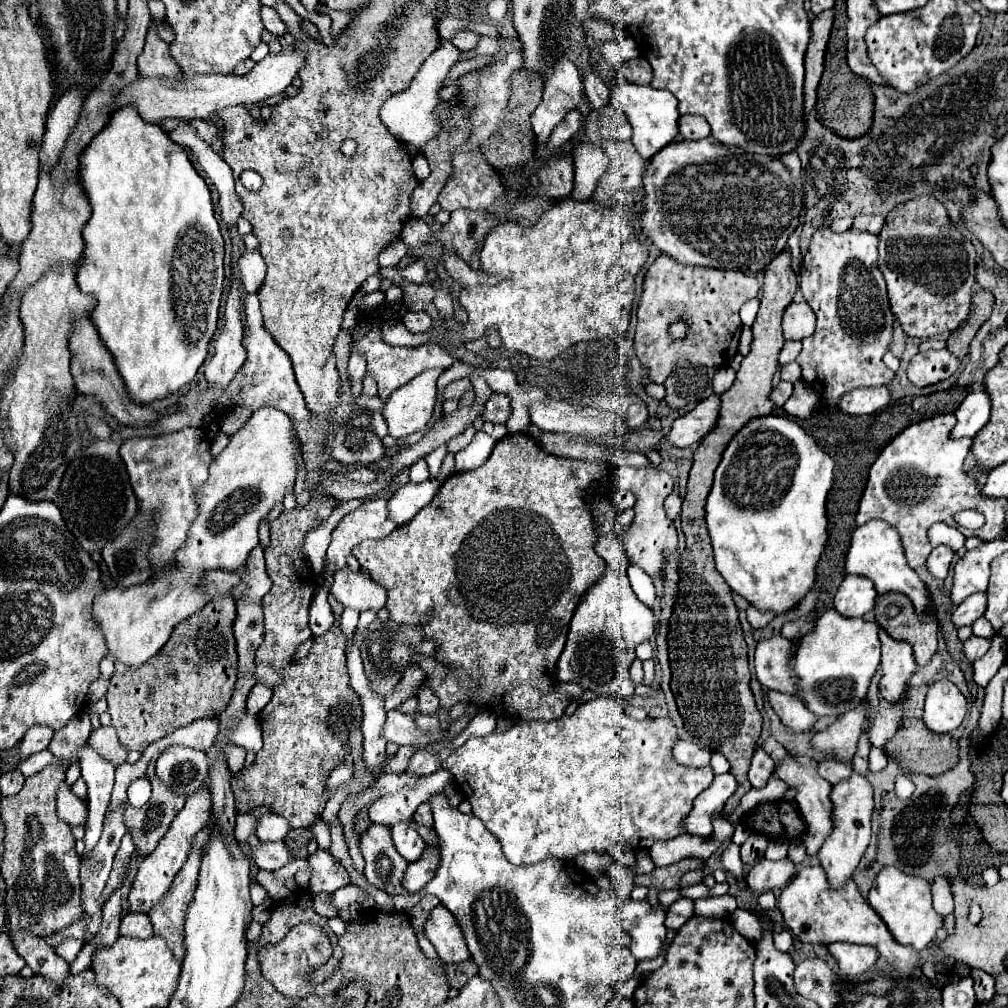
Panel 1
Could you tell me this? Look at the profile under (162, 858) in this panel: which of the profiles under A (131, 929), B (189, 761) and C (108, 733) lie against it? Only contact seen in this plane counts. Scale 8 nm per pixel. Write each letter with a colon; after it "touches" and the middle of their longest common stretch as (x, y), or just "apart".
A: touches (137, 912)
B: touches (197, 790)
C: apart

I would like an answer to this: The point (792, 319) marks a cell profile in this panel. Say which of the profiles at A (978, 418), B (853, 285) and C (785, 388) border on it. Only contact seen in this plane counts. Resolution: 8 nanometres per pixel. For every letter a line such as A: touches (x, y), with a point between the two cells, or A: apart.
A: apart
B: touches (815, 319)
C: apart

